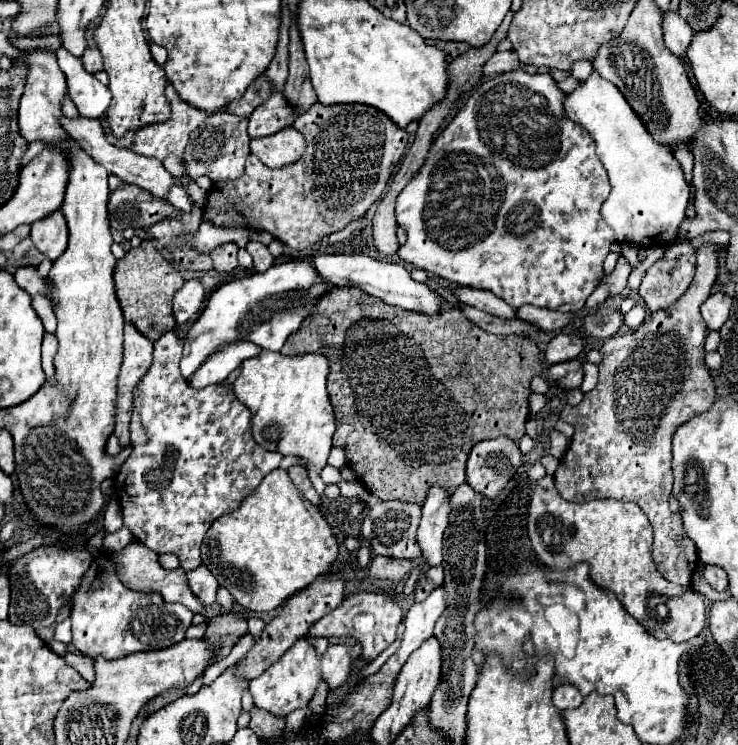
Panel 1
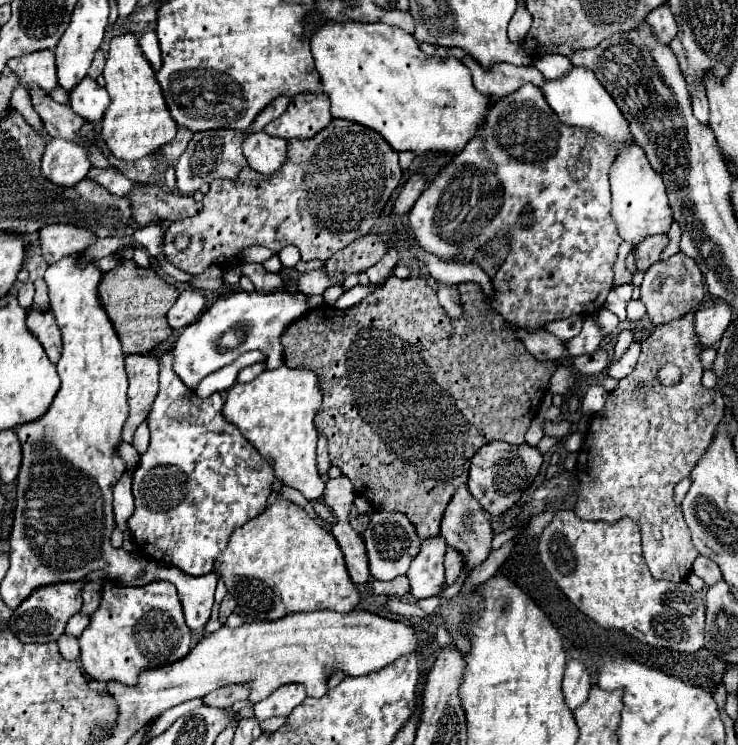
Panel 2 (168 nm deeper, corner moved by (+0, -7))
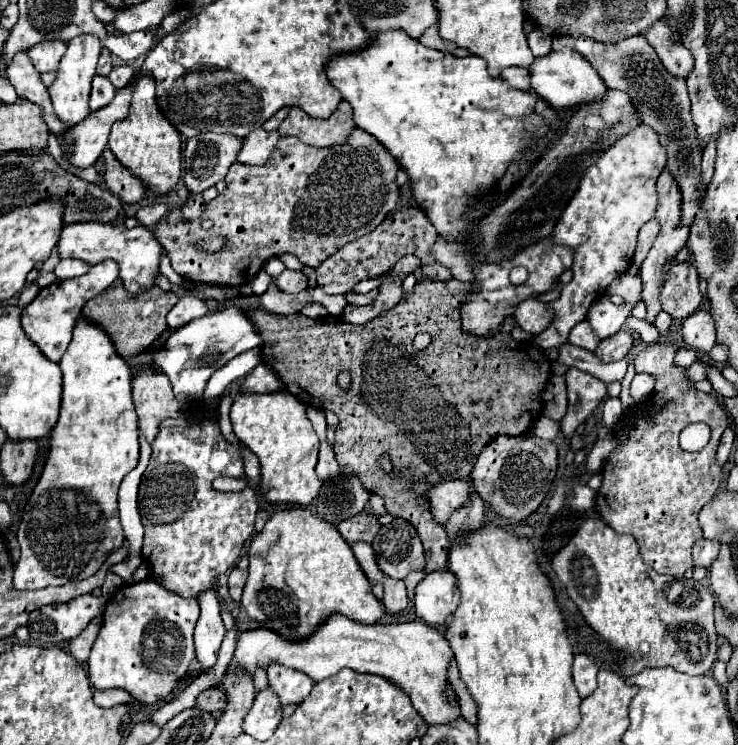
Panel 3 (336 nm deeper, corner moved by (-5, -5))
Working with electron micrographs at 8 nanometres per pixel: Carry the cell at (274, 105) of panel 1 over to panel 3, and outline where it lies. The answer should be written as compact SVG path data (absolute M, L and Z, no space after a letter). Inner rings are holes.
M343 99L329 119L315 119L309 117L303 109L291 107L289 115L277 131L281 137L293 135L307 145L331 147L335 143L343 143L343 139L347 139L353 127L355 123L351 119L351 105Z

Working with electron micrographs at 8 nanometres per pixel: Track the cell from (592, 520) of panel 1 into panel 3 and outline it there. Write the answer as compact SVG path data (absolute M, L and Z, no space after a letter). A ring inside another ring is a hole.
M583 517L569 543L555 555L553 569L575 601L585 621L603 635L613 649L625 651L629 661L623 663L623 675L639 673L645 667L675 667L687 675L703 675L717 659L717 633L713 625L713 593L693 579L671 579L651 569L637 547L633 535L619 535L597 517Z

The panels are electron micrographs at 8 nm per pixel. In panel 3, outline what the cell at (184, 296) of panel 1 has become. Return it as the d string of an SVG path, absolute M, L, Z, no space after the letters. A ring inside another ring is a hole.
M181 297L177 301L177 305L167 313L167 323L171 329L177 329L203 315L207 315L205 301L201 301L197 297Z

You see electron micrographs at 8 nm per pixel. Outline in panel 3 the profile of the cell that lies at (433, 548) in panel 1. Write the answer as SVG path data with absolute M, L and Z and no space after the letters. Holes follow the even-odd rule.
M449 569L425 573L423 581L415 587L415 613L429 625L443 625L445 617L455 613L457 605L459 605L459 583Z

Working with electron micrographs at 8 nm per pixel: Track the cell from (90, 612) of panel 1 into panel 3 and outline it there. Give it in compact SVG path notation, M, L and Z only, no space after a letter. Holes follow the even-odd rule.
M153 579L121 587L105 607L103 627L87 659L93 687L123 687L145 705L153 705L171 695L195 659L193 627L197 617L197 599L185 599Z

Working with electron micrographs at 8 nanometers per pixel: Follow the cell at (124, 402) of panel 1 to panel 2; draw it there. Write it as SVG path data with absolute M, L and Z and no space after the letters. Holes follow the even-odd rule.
M128 355L126 373L128 373L128 403L130 417L122 431L122 441L134 443L134 431L148 417L154 397L158 395L158 361L148 355Z

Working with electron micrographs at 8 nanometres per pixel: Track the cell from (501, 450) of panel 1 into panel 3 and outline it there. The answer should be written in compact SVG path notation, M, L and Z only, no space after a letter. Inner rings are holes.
M533 433L519 437L499 435L479 453L471 471L471 483L475 493L499 517L519 523L539 507L551 487L551 481L555 479L555 469L557 447L553 441L545 441L541 437L535 437Z

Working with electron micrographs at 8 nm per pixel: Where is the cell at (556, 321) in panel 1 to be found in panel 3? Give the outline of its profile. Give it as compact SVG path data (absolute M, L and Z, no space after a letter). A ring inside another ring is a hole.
M581 321L581 323L577 323L577 325L571 329L569 341L571 341L573 345L585 347L585 349L589 349L589 351L595 351L595 347L597 347L597 343L599 343L599 339L595 339L595 335L593 335L593 331L591 331L591 327L589 327L587 321Z

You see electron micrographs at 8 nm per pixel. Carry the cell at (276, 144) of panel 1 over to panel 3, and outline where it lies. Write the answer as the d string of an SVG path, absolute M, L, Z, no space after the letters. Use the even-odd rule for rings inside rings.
M255 129L243 139L243 149L239 153L239 163L247 165L263 165L271 157L273 149L279 143L279 133L277 131L265 131L265 129Z

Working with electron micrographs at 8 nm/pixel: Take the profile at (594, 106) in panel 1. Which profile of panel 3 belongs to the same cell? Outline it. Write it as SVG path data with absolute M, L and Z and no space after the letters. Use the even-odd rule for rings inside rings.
M573 49L551 51L543 57L535 57L535 63L529 67L531 71L531 87L537 95L541 95L553 109L571 111L581 109L591 103L599 103L607 95L607 85L593 69L593 65Z

